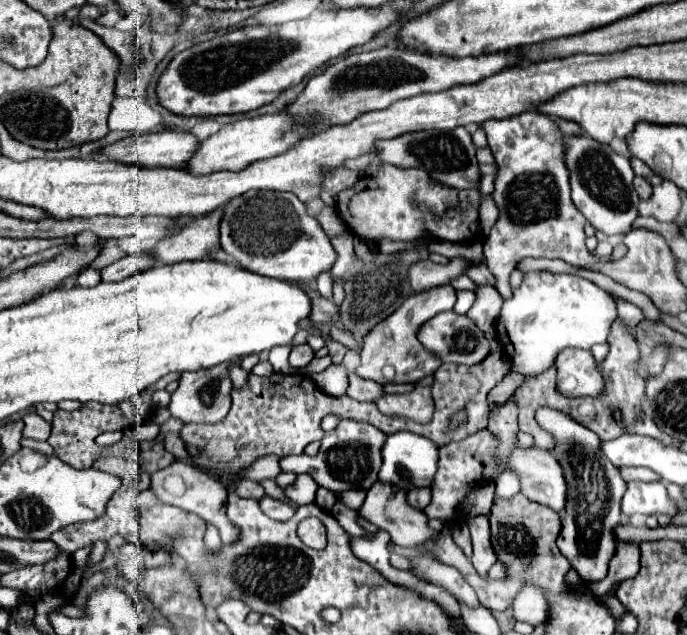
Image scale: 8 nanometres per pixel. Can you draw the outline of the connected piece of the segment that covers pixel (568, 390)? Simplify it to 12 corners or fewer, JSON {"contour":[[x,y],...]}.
{"contour":[[590,350],[556,356],[564,396],[596,396],[604,382]]}

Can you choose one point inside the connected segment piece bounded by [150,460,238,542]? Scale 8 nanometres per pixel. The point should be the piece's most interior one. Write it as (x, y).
(183, 486)

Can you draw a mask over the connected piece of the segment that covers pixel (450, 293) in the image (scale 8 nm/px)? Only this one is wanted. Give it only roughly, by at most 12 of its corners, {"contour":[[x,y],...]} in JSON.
{"contour":[[450,284],[412,294],[364,336],[360,378],[418,382],[442,362],[418,326],[452,310]]}

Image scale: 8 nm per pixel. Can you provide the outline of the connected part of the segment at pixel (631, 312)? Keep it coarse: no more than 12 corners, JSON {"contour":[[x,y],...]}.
{"contour":[[616,299],[618,316],[628,328],[646,320],[642,308]]}

